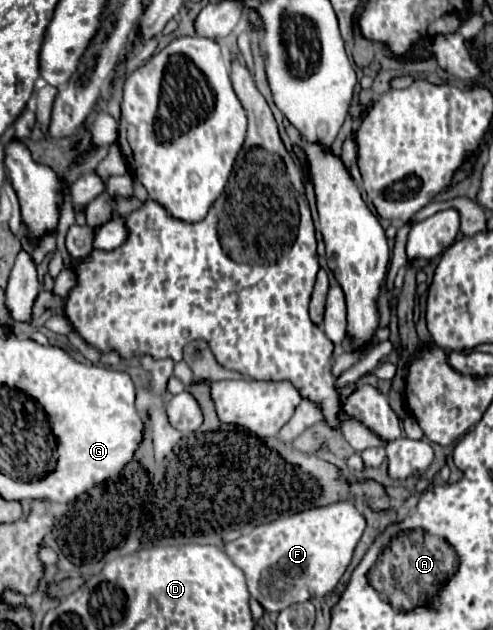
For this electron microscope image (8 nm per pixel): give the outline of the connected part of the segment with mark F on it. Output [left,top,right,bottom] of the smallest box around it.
[223,500,365,612]

